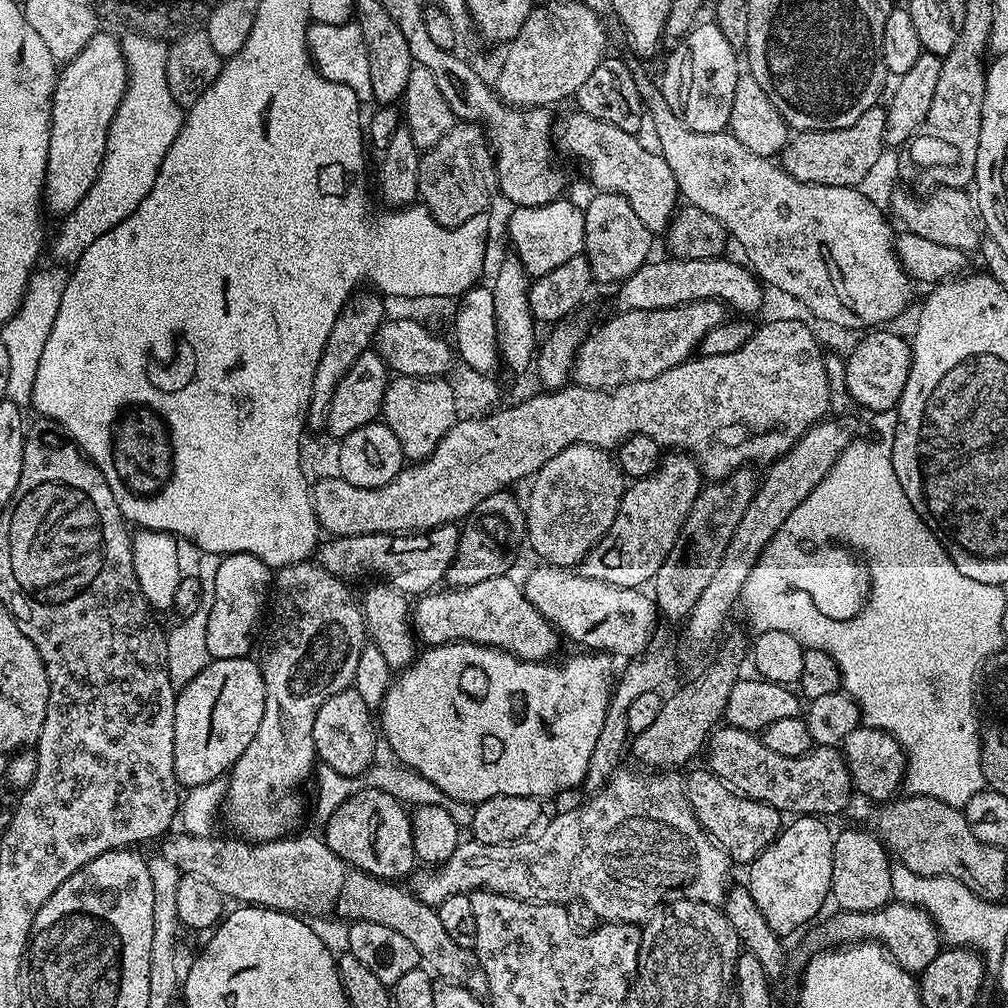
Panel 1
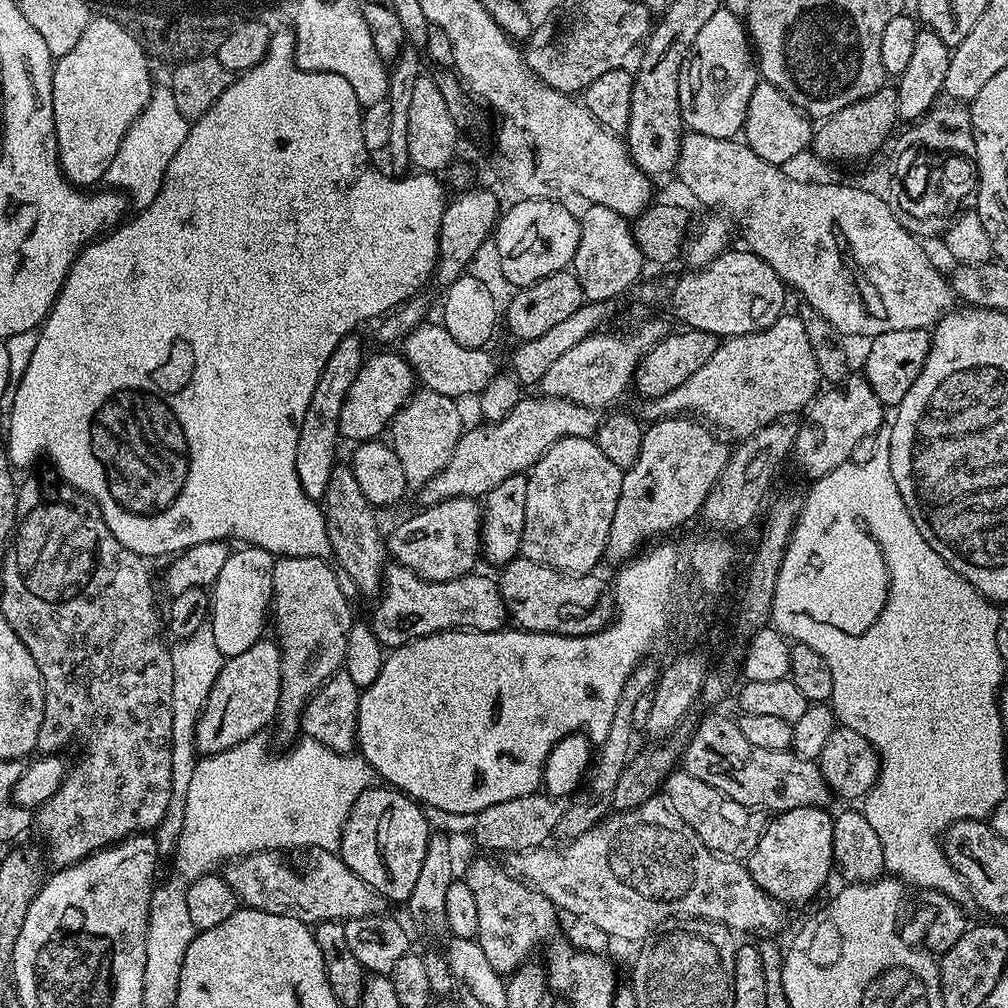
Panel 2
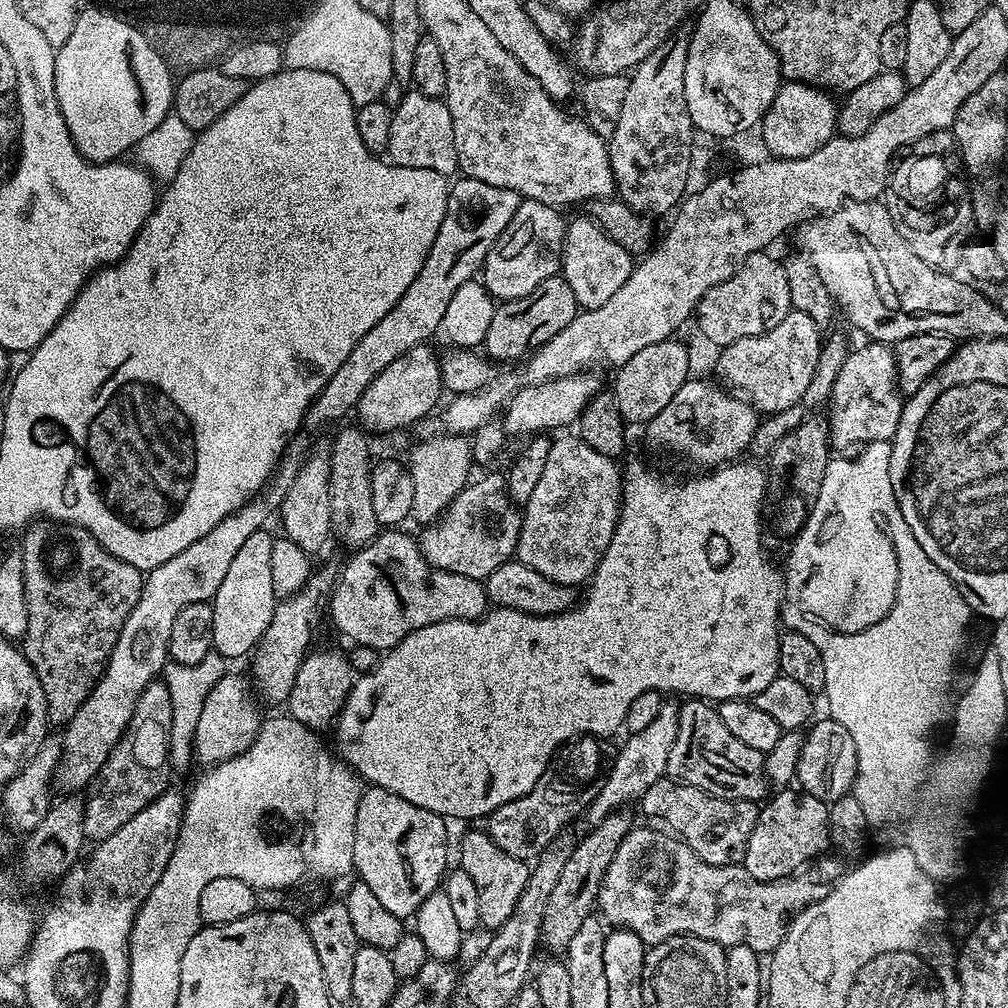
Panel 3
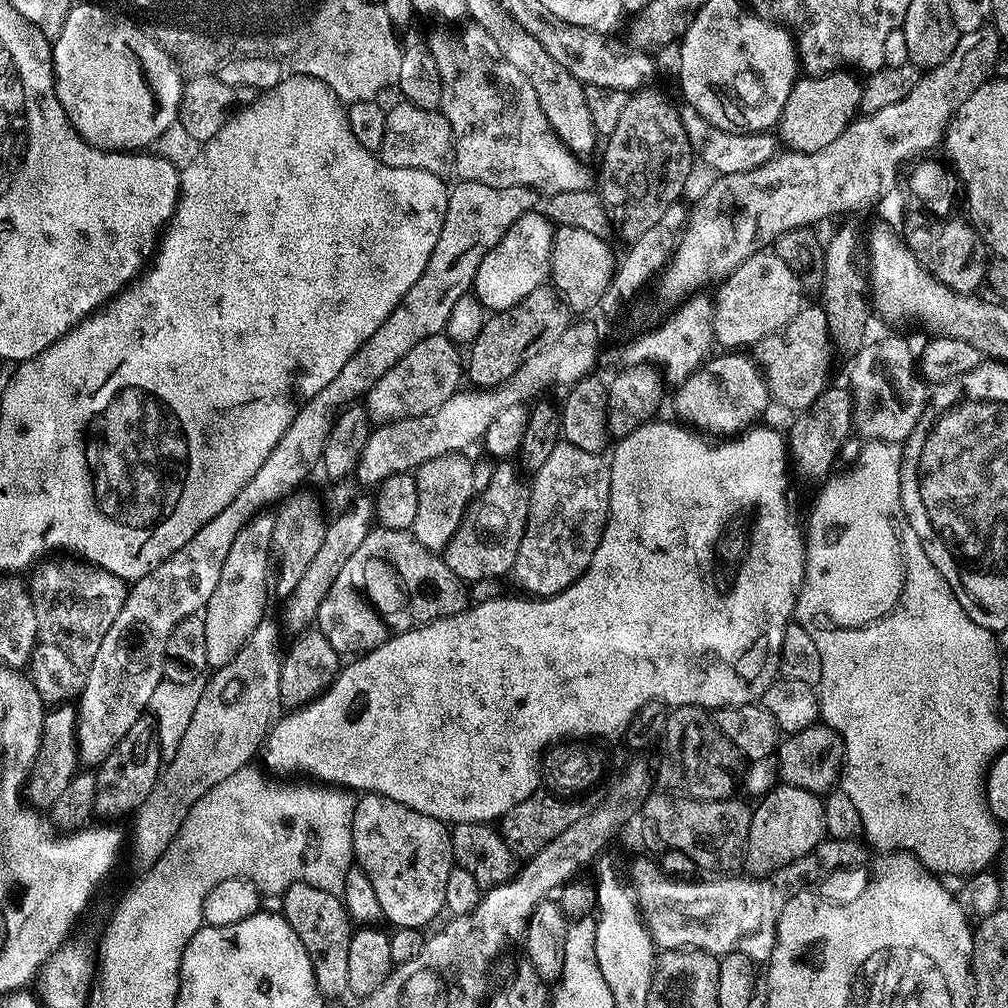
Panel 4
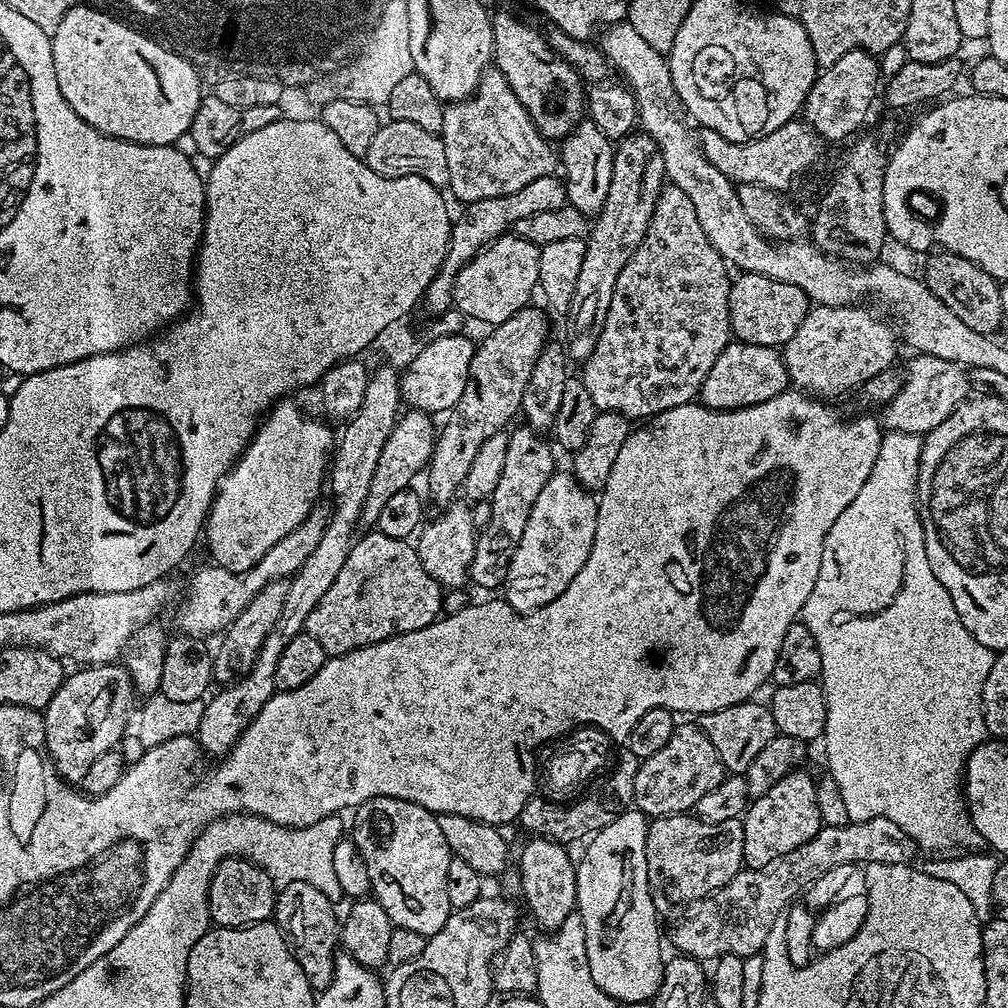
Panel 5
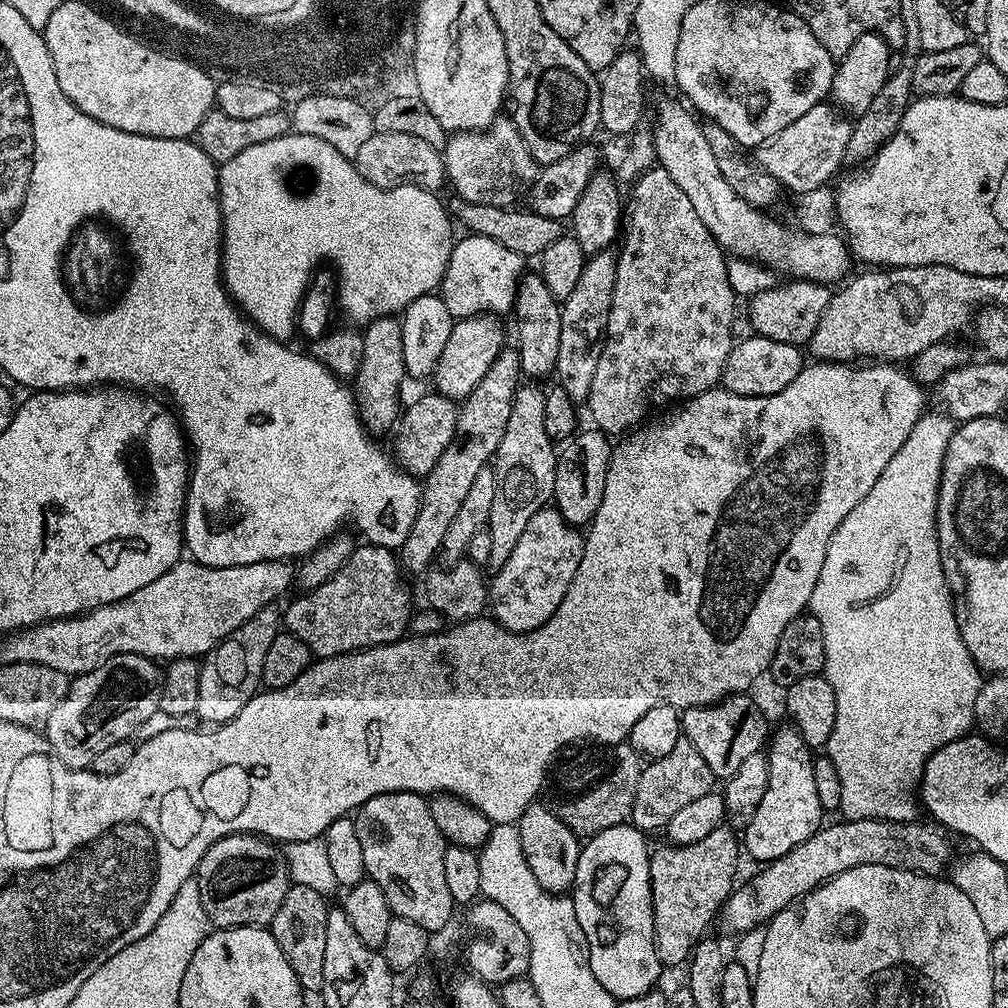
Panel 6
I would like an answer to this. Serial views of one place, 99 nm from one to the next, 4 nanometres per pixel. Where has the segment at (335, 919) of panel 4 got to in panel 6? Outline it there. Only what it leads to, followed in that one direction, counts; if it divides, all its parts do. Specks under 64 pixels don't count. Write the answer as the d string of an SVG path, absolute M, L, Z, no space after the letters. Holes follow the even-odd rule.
M292 884L286 898L282 898L282 906L278 906L278 914L274 914L270 931L274 942L278 942L282 954L286 954L286 962L290 962L290 970L298 978L305 993L319 993L324 986L322 966L326 966L326 922L330 904L318 890L310 890L310 886Z

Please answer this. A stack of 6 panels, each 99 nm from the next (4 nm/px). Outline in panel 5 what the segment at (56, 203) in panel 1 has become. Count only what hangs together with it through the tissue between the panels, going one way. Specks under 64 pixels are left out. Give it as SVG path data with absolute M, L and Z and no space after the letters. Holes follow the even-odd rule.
M72 7L68 13L62 18L62 23L58 25L58 30L51 33L52 53L54 54L54 74L58 78L58 90L62 94L62 98L66 98L66 102L70 102L70 110L74 110L74 114L78 114L78 118L82 118L82 122L86 122L90 126L94 126L94 130L98 130L102 134L112 136L116 140L129 140L132 144L145 144L146 146L172 146L178 138L189 135L192 123L194 122L194 114L198 110L202 99L202 81L194 66L174 53L168 47L165 47L159 39L151 40L148 36L143 36L140 32L135 32L128 24L123 24L122 19L110 16L104 19L103 15L97 16L98 9L92 7Z

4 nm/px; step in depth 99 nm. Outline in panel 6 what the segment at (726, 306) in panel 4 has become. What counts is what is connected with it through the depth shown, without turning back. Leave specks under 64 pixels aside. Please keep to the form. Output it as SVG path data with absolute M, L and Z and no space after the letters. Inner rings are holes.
M792 278L787 282L789 284L777 283L751 297L747 301L748 320L752 323L751 331L755 335L774 338L774 342L804 346L811 341L814 330L818 330L818 322L822 322L822 314L830 302L832 292L829 285L815 284L813 280Z

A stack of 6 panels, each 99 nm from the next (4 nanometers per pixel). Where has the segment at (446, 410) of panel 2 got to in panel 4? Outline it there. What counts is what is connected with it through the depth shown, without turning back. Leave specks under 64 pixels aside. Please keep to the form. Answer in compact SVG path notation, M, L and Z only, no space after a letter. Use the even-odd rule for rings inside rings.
M449 454L439 456L421 464L415 469L414 477L417 484L417 494L414 497L414 509L410 516L410 531L413 536L426 546L428 552L443 553L451 544L460 523L464 521L464 513L474 499L474 464L468 461L464 454Z

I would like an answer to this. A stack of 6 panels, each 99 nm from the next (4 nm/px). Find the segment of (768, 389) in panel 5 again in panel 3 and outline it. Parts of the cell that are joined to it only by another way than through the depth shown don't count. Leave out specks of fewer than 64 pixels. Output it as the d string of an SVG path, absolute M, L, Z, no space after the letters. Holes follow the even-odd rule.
M689 378L682 390L670 398L670 403L648 421L646 431L649 442L668 452L685 452L694 463L701 464L704 470L735 461L739 452L749 451L761 417L747 399L716 384Z

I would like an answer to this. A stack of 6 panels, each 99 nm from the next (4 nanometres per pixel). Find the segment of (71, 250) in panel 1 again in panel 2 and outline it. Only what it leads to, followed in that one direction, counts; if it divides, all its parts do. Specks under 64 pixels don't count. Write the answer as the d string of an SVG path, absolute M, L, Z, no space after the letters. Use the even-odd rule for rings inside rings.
M153 87L152 101L144 107L142 114L138 114L130 130L126 130L126 138L122 138L122 146L118 146L118 154L114 154L114 162L110 162L103 183L127 197L133 209L150 206L150 202L158 198L158 190L162 190L162 178L166 178L170 158L174 158L178 146L186 142L189 127L190 121L178 111L171 87Z

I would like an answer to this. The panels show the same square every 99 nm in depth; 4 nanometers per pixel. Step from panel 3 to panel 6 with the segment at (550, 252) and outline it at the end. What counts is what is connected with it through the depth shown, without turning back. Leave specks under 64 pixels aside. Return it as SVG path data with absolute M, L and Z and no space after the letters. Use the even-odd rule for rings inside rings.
M464 234L452 246L450 262L442 278L438 295L446 302L446 310L456 320L465 320L468 316L511 313L516 302L516 292L520 289L520 278L525 275L525 257L506 250L502 242L494 242L489 236Z

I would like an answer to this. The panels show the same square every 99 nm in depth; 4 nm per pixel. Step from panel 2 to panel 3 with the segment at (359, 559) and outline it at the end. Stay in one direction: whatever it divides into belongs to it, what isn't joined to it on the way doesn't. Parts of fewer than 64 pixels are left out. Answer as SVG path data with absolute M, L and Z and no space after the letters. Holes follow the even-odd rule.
M344 428L336 437L331 437L330 447L330 518L331 535L336 536L348 547L359 550L371 542L381 531L382 525L375 517L371 502L371 474L374 457L368 453L368 440L363 428Z

